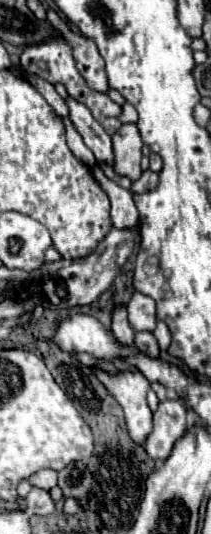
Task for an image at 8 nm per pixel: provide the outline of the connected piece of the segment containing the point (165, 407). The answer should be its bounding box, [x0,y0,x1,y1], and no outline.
[145,399,187,461]

